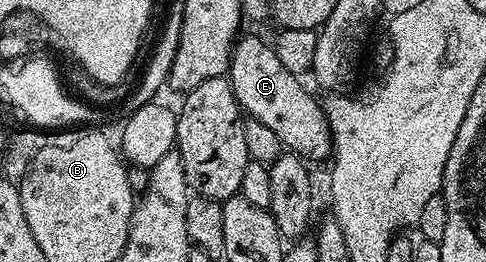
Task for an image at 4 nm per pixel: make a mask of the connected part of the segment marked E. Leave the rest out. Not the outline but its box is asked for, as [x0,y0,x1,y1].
[227,33,332,164]

